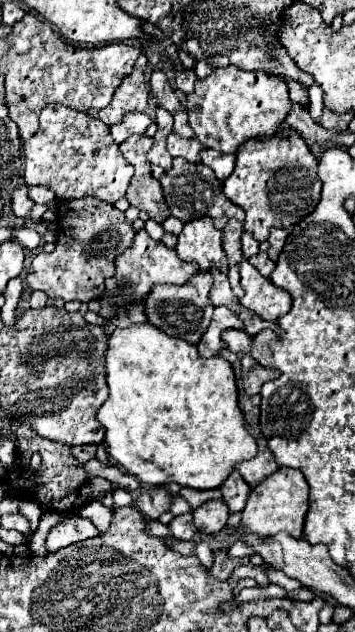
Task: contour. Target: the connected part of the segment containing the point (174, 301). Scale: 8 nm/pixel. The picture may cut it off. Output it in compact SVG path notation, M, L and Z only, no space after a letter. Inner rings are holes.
M197 272L193 278L189 278L185 286L169 286L169 284L153 286L149 298L145 298L145 314L149 318L149 324L161 328L165 334L173 338L181 338L187 340L189 344L197 344L201 334L207 330L213 314L213 306L209 302L211 286L213 286L213 278L209 272L207 274Z

